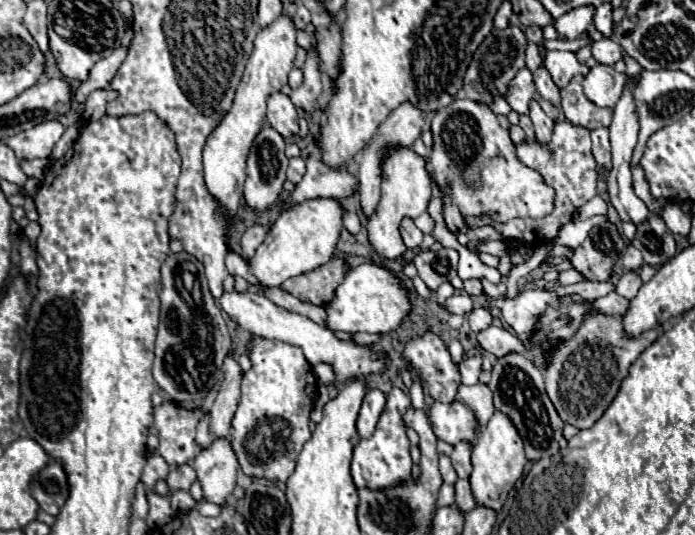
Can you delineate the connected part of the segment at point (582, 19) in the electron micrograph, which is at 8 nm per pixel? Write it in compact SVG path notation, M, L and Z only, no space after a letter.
M579 7L579 9L571 9L563 17L555 19L553 25L557 29L559 39L573 41L581 33L585 33L589 29L589 25L593 25L593 13L595 13L595 9L591 9L591 7Z

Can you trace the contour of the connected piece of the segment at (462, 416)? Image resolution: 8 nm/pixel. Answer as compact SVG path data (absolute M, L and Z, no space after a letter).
M435 401L429 409L429 421L437 439L449 445L455 445L459 441L473 443L477 439L477 419L473 411L461 401Z

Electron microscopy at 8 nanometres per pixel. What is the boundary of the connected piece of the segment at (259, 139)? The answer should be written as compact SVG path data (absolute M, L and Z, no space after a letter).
M263 127L261 133L255 137L255 143L247 157L247 181L245 181L245 191L243 191L247 207L255 211L269 211L277 207L279 197L283 193L283 183L287 181L285 177L287 165L289 165L289 159L285 157L283 137L273 127Z

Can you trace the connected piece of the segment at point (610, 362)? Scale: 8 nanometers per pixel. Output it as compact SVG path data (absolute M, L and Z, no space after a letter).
M585 317L579 333L547 355L547 369L543 375L547 395L551 397L559 417L577 429L591 427L613 401L619 391L619 381L627 377L631 361L635 361L635 357L639 357L639 353L651 345L659 333L663 333L663 327L655 327L631 339L623 333L621 317Z

